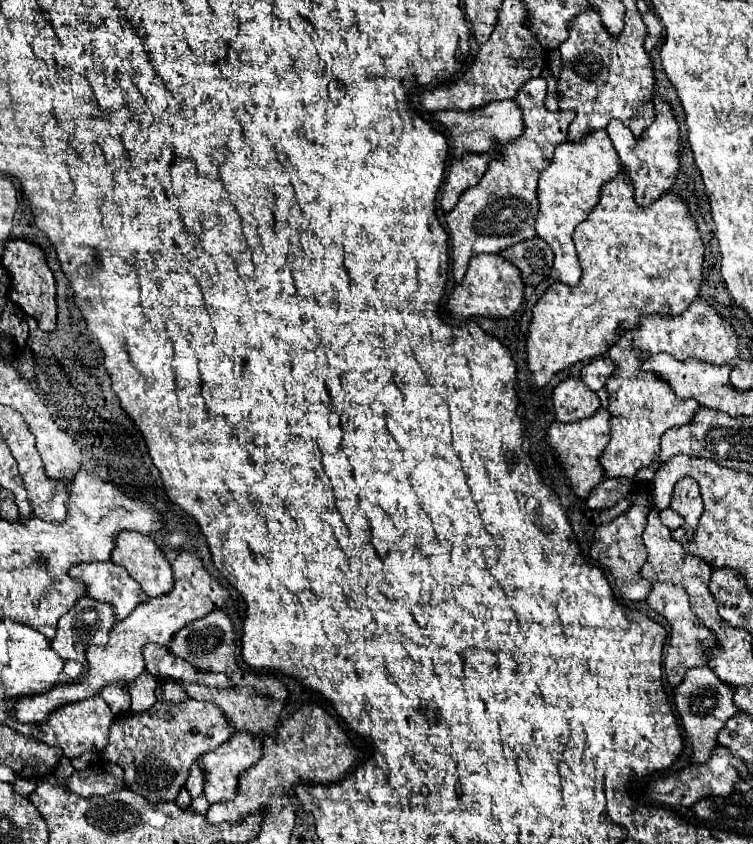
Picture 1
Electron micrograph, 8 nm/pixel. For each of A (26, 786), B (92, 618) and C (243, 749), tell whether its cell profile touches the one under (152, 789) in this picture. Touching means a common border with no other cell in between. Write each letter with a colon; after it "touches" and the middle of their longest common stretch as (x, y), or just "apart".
A: apart
B: apart
C: touches (217, 746)

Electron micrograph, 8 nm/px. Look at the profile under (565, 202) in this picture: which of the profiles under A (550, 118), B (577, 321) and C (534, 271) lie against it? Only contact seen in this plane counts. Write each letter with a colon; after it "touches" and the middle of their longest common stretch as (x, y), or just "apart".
A: touches (537, 182)
B: touches (578, 225)
C: touches (551, 251)

